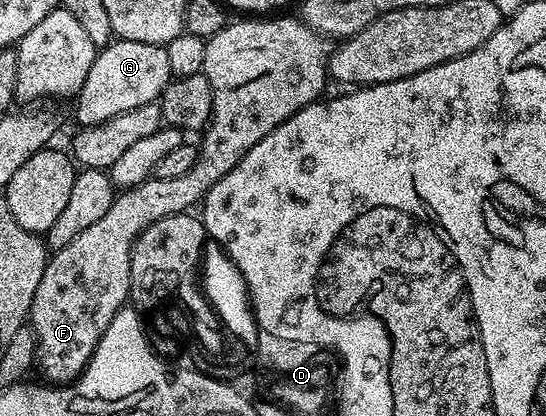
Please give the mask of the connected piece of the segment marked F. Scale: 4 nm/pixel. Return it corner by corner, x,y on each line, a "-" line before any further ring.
250,16
242,20
246,22
234,22
234,20
230,20
227,21
223,30
216,32
213,36
206,39
202,75
208,80
208,88
210,89
210,120
207,122
205,131
201,135
201,138
203,137
202,146
200,145
198,155
192,164
192,168
188,168
188,172
184,172
184,176
175,176
173,180
164,180
163,178
151,176
140,184
125,187
125,189
115,197
112,208
108,208
108,212
104,212
104,216
100,216
100,220
96,220
96,224
91,224
89,228
84,228
84,232
80,232
80,236
76,236
76,240
72,240
72,244
68,244
64,248
53,251
52,257
47,261
46,267
44,268
44,276
40,276
40,284
36,284
36,296
32,296
30,317
28,319
29,329
34,331
36,370
39,370
39,372
46,377
43,379
45,379
47,383
69,384
74,382
79,374
82,373
85,366
90,363
91,356
96,352
96,344
104,336
108,324
112,324
114,317
127,305
130,297
130,247
133,246
136,239
142,235
144,228
156,224
156,220
164,220
164,216
185,214
193,211
195,207
205,199
206,193
224,176
228,176
228,172
232,172
232,168
236,168
236,164
240,164
240,160
244,155
247,154
253,146
260,144
260,140
264,140
264,136
268,136
268,132
272,132
280,124
284,124
284,120
288,120
293,114
300,112
300,108
317,102
323,97
322,89
325,88
326,82
328,83
328,63
332,49
331,43
327,41
323,35
317,34
314,29
297,17
294,17
295,19
274,17
278,16

